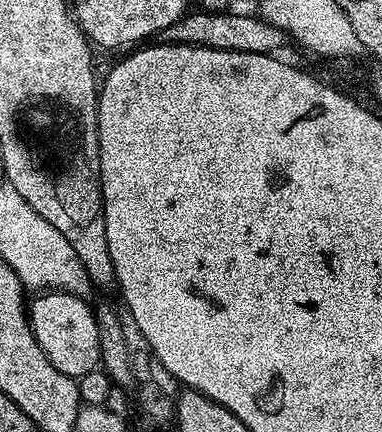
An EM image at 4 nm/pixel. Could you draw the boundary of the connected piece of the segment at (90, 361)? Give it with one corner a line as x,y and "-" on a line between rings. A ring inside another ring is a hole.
48,291
39,293
34,296
35,300
29,303
29,318
31,320
31,328
37,337
37,345
41,345
41,349
45,353
45,357
49,357
49,361
57,369
61,369
61,373
72,377
78,377
96,370
100,366
99,357
99,334
97,333
97,321
92,304
87,304
88,300
81,295
70,295
64,291

